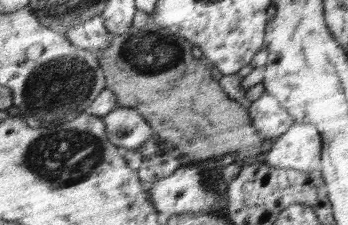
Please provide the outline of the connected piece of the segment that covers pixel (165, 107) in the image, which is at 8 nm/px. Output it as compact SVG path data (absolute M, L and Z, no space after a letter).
M149 21L143 28L131 26L129 33L123 35L110 34L110 45L97 53L99 66L105 72L106 89L115 93L118 107L131 107L139 110L142 117L153 126L155 138L167 141L175 149L167 154L158 154L145 158L140 165L139 176L143 182L155 182L157 177L167 177L175 170L193 164L208 163L219 159L237 159L243 166L264 163L270 148L264 148L266 140L258 133L250 118L250 106L237 103L227 95L219 84L213 84L207 68L201 66L191 52L191 41L174 34L168 29Z

